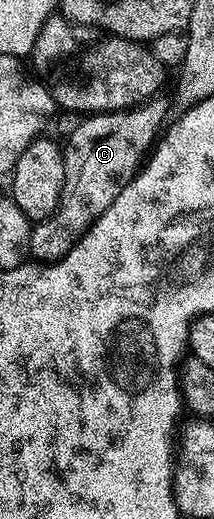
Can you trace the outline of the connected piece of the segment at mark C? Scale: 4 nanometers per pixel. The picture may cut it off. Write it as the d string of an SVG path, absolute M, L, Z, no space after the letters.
M162 99L148 100L137 108L127 108L124 112L99 112L79 119L82 121L71 130L70 141L64 144L64 190L60 190L60 202L48 219L37 221L30 229L29 255L35 261L49 262L64 258L64 254L68 254L68 250L76 246L78 239L100 219L104 210L108 210L108 206L116 202L120 190L133 182L144 157L153 149L167 123L166 111L169 110L170 104Z

